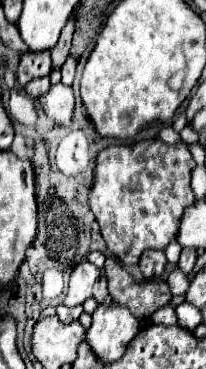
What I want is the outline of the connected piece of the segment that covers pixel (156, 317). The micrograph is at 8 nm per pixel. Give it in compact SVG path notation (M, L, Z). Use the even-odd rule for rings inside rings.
M163 306L163 308L159 308L159 310L151 316L151 322L153 322L153 324L163 324L163 326L173 326L173 324L177 324L175 308L173 308L173 306Z

